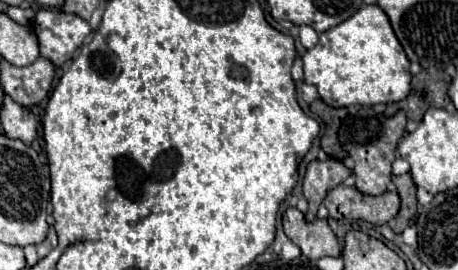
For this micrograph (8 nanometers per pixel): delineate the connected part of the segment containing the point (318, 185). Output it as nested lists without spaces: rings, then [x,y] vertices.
[[[326,159],[326,161],[312,161],[306,167],[306,175],[304,175],[304,197],[308,201],[308,213],[306,213],[306,221],[314,221],[316,219],[316,211],[320,207],[320,203],[324,201],[326,193],[330,189],[334,189],[336,185],[344,183],[344,179],[350,175],[350,169],[338,161],[338,159]]]

